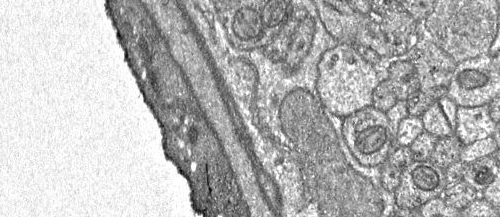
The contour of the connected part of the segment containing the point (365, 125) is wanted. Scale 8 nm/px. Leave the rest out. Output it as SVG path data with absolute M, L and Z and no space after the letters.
M373 106L343 118L343 136L358 162L383 165L393 148L391 125L385 112Z

